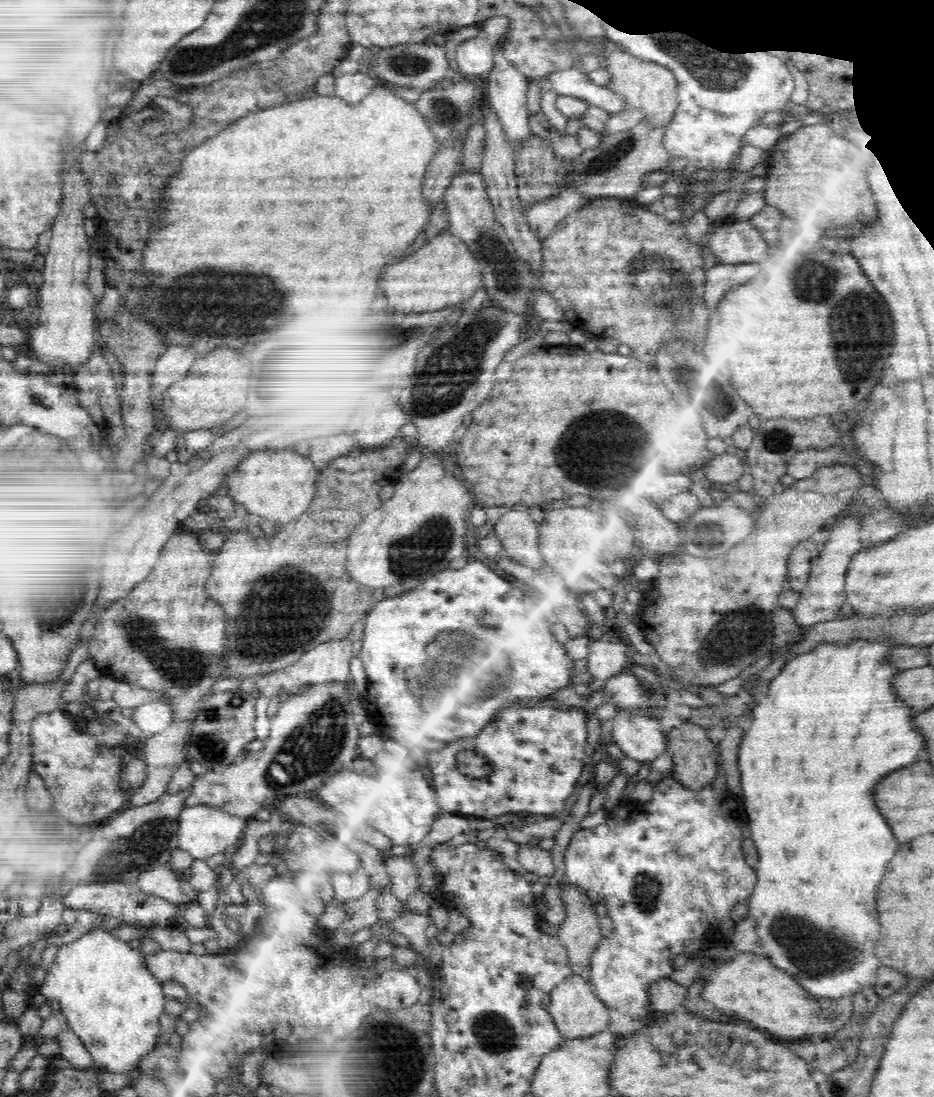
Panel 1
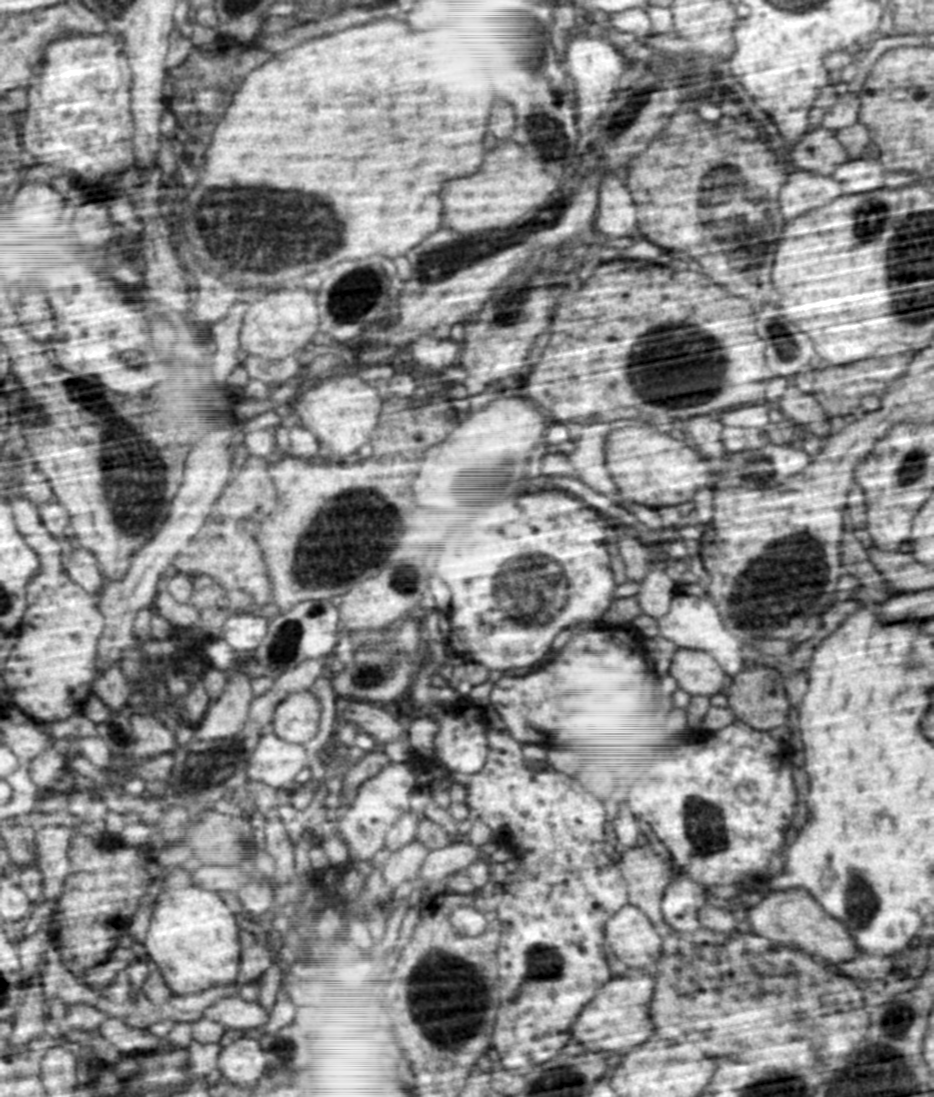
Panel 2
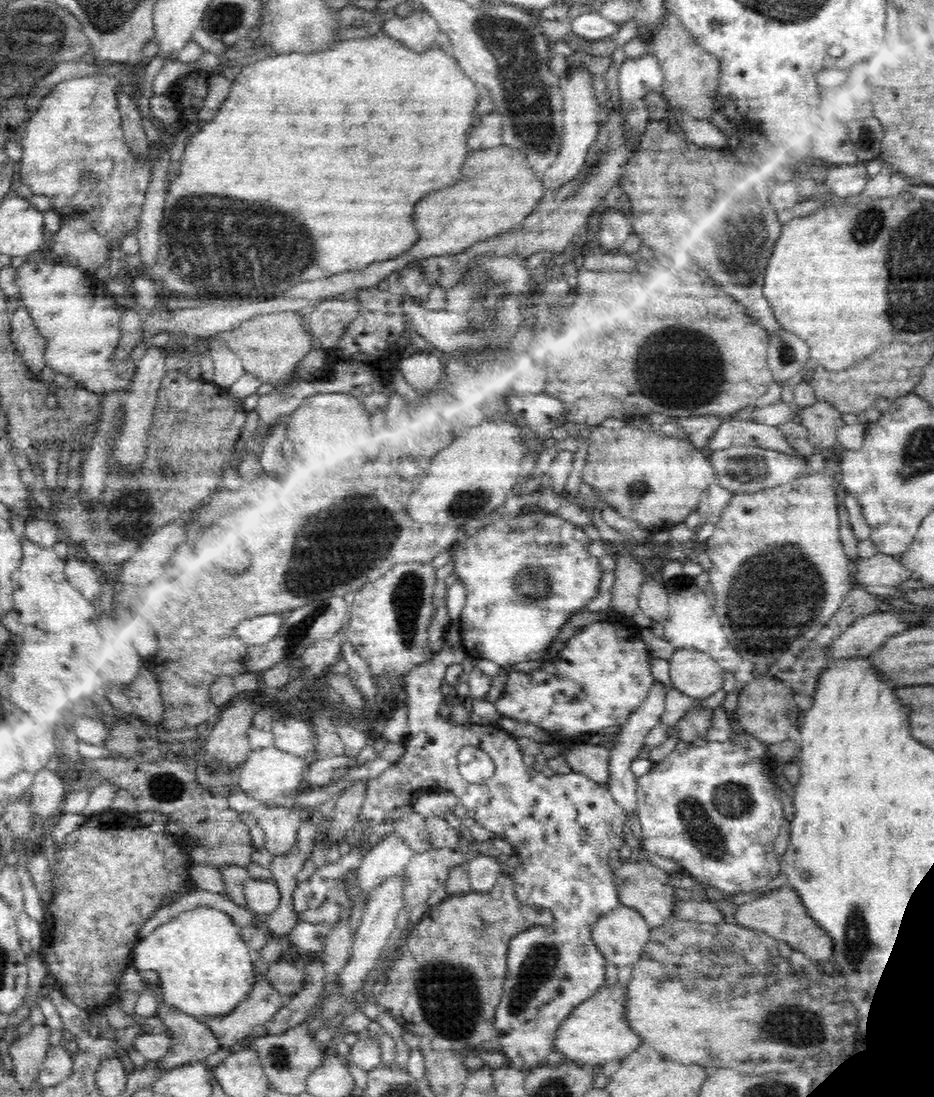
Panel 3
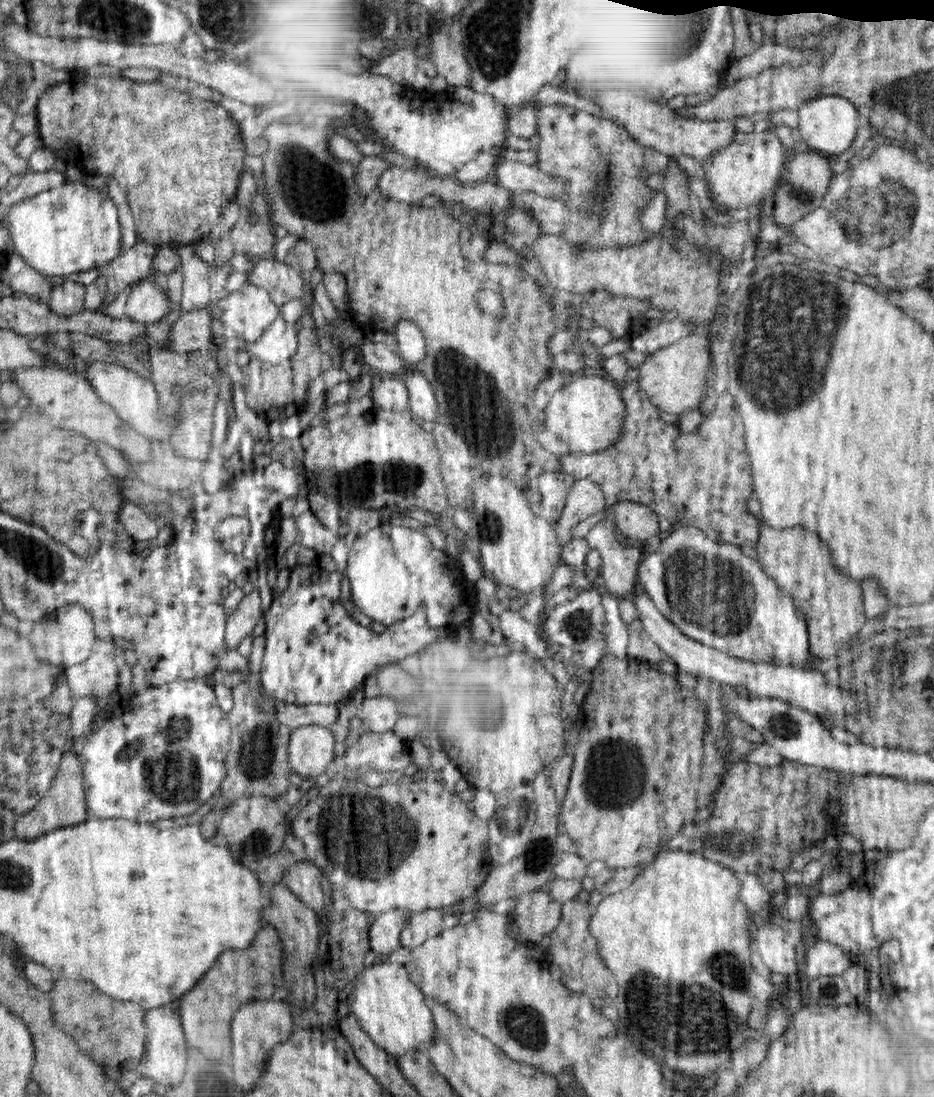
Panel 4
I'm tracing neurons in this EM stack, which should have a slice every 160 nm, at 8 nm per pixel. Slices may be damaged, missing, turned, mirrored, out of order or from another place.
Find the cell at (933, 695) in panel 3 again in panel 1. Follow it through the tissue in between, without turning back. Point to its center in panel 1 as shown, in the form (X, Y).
(922, 799)

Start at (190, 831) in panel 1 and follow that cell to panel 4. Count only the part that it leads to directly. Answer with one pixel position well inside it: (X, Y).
(247, 311)

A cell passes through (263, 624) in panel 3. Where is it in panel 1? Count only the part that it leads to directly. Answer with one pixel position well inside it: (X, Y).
(153, 717)

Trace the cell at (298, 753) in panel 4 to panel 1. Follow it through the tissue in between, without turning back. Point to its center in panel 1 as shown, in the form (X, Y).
(639, 737)

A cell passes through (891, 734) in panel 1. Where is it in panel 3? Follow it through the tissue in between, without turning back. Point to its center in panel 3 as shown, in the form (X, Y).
(875, 813)

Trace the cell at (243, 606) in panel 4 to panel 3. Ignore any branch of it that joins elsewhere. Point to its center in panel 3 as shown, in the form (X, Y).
(594, 762)

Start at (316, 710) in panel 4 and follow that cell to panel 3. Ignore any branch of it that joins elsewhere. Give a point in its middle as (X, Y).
(630, 739)

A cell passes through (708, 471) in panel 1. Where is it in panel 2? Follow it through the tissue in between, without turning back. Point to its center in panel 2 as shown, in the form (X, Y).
(805, 409)

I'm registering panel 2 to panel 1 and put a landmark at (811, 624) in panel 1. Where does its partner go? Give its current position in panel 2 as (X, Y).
(877, 551)

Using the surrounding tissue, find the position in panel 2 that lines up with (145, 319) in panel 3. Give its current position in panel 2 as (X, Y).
(150, 316)

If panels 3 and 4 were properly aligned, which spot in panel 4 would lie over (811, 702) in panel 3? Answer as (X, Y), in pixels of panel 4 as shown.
(273, 868)

